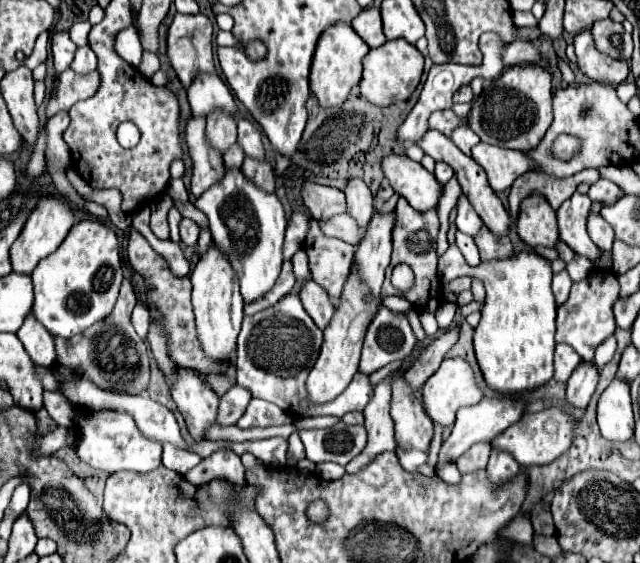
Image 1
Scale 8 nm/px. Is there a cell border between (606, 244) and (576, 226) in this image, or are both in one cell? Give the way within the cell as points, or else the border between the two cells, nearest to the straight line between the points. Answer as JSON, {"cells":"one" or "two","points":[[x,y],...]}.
{"cells":"two","points":[[591,212],[587,218],[587,232],[590,236],[590,239],[592,239],[592,241],[599,247],[599,250]]}

